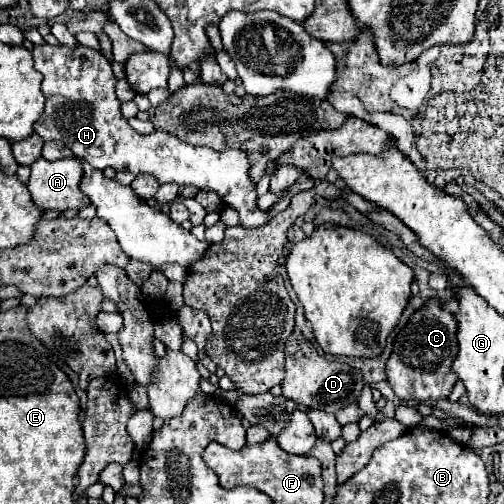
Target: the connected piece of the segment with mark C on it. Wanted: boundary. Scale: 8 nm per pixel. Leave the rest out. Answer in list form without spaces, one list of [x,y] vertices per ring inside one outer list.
[[[429,298],[419,310],[413,312],[403,330],[395,336],[393,352],[387,360],[387,382],[401,400],[419,400],[419,402],[437,402],[449,398],[457,376],[451,370],[457,348],[457,320],[451,312],[443,308],[439,298]]]

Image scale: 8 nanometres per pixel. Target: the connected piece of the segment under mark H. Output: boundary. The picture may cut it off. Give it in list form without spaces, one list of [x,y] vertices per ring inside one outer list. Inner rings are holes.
[[[77,44],[75,48],[69,46],[35,46],[33,48],[33,58],[35,58],[35,68],[43,74],[43,84],[41,90],[47,98],[45,102],[45,112],[41,114],[41,118],[33,124],[35,132],[43,138],[43,140],[53,140],[53,142],[61,142],[65,144],[75,156],[83,156],[85,162],[89,162],[93,168],[113,168],[113,170],[125,170],[131,174],[139,174],[139,172],[147,172],[151,176],[155,176],[161,184],[165,182],[175,182],[179,186],[193,186],[199,190],[211,190],[217,192],[221,202],[229,208],[235,208],[239,214],[239,224],[245,228],[257,228],[267,224],[269,210],[261,210],[257,206],[257,190],[255,184],[251,182],[251,160],[247,160],[247,152],[239,152],[239,148],[225,148],[223,152],[215,152],[211,148],[199,148],[199,146],[191,146],[191,144],[183,144],[181,140],[177,140],[175,136],[171,136],[169,132],[151,132],[151,136],[143,136],[139,132],[135,132],[127,118],[123,118],[119,106],[121,102],[117,100],[115,94],[115,74],[111,70],[111,64],[105,60],[105,56],[93,48],[85,48],[81,44]]]

